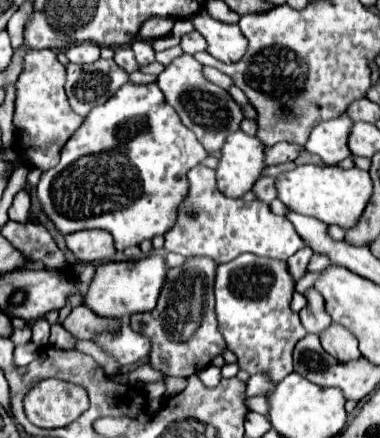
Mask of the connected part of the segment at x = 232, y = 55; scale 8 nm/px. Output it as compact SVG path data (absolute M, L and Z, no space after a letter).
M206 10L194 14L190 22L194 30L198 30L204 36L204 40L208 42L206 50L216 60L230 64L230 62L238 62L244 56L248 42L236 24L218 22Z

